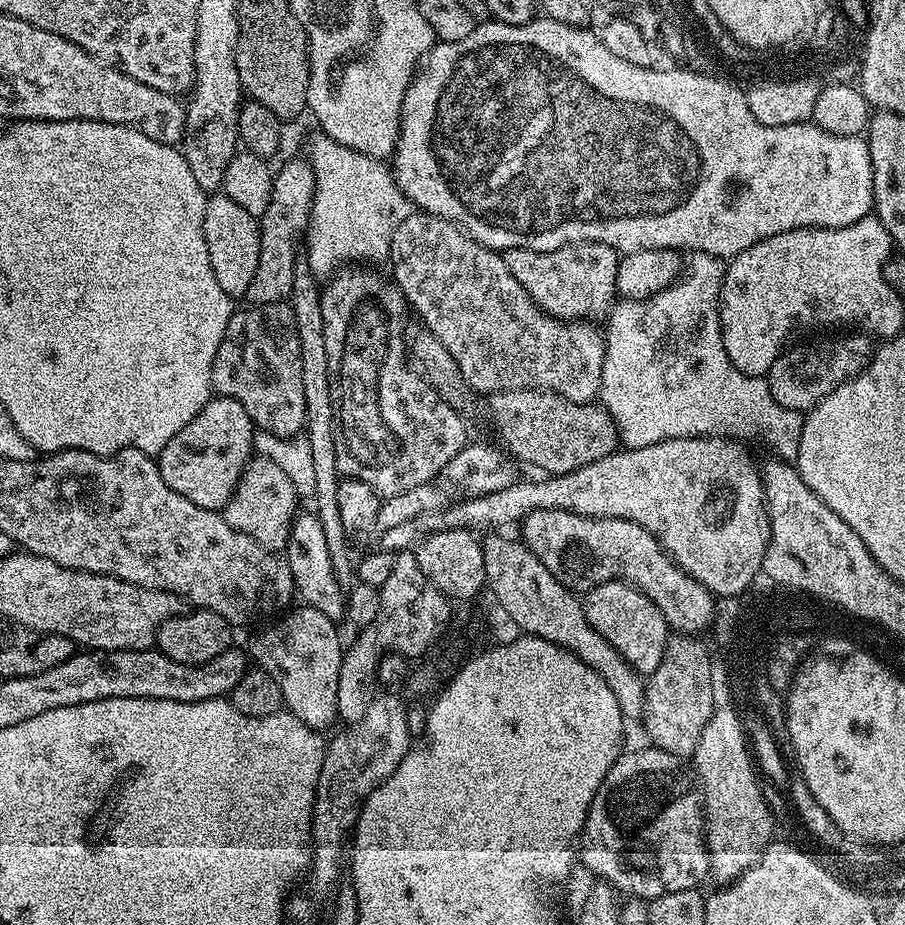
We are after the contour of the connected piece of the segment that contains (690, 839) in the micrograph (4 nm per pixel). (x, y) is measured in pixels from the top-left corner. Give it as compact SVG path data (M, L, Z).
M645 746L637 752L625 751L616 759L614 766L602 778L602 786L594 794L590 802L588 817L584 823L584 830L578 837L578 860L585 864L590 871L596 875L603 883L612 885L617 893L623 894L628 898L639 898L649 902L657 900L662 894L674 894L678 890L690 890L691 888L699 889L700 883L706 880L708 876L708 846L704 839L704 805L702 803L702 792L698 787L698 780L691 771L684 769L685 761L679 756L663 752L661 748Z

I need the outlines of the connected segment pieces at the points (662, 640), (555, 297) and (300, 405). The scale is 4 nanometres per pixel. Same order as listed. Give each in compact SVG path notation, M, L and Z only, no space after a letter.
M611 580L590 589L582 603L590 626L640 677L647 678L654 674L654 670L658 670L658 662L662 662L662 654L670 639L670 629L662 610L658 610L658 606L654 606L646 594L631 584L625 584L623 580Z
M583 240L581 244L567 244L565 248L549 252L535 252L529 248L510 248L503 253L506 266L514 278L534 298L534 302L548 316L556 320L596 322L607 317L617 299L616 279L620 256L602 242Z
M281 302L279 304L257 304L255 306L244 306L241 312L233 311L228 317L228 325L224 331L222 342L218 346L218 354L214 354L214 366L212 367L212 391L213 393L229 396L238 402L250 414L253 425L261 432L269 432L275 436L299 436L305 431L304 419L308 416L308 392L304 389L304 360L300 357L300 336L296 333L296 312L291 308L291 303Z

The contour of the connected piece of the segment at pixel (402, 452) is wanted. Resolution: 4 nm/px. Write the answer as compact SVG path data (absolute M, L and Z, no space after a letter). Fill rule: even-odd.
M344 266L327 281L324 293L320 296L320 320L324 323L324 352L328 355L328 392L332 395L331 411L334 413L334 431L332 448L336 454L336 464L344 471L345 477L366 482L381 498L402 494L414 486L431 484L443 473L446 462L458 454L470 443L468 428L464 425L461 413L451 408L435 390L428 387L427 380L415 367L410 366L410 357L406 351L406 325L410 320L410 305L400 289L387 275L379 276L372 266ZM372 312L384 312L384 318L390 318L392 312L398 314L398 334L394 334L394 362L396 362L396 382L394 398L382 398L382 366L378 366L376 376L376 400L390 400L394 426L388 426L386 432L394 434L394 452L384 462L366 462L358 464L358 456L346 446L348 438L344 432L344 392L348 380L342 366L342 340L346 334L346 324L366 324L372 320Z

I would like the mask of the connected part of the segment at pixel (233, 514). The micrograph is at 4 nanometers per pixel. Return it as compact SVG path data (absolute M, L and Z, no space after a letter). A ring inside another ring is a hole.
M256 454L242 470L234 494L224 503L222 515L227 524L234 526L234 530L254 538L254 542L280 554L287 549L292 521L298 515L296 503L298 497L294 482L290 482L286 473L275 462L270 462L270 458Z

